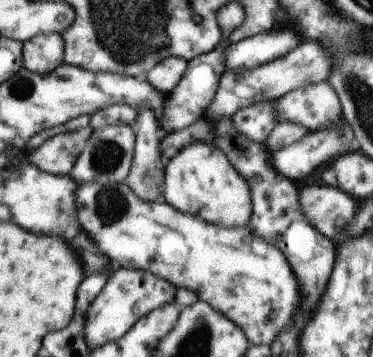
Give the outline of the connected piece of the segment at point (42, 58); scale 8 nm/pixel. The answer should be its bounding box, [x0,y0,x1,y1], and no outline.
[22,33,66,75]

